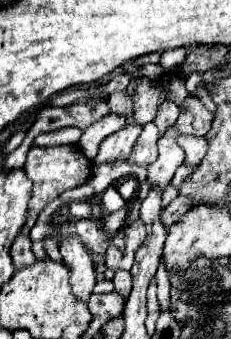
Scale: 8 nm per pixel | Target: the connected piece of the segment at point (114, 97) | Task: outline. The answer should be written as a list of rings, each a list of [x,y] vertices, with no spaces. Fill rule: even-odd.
[[[113,92],[109,96],[109,106],[111,106],[111,112],[117,112],[117,114],[123,114],[123,116],[131,116],[133,114],[131,96],[127,96],[125,92]]]

